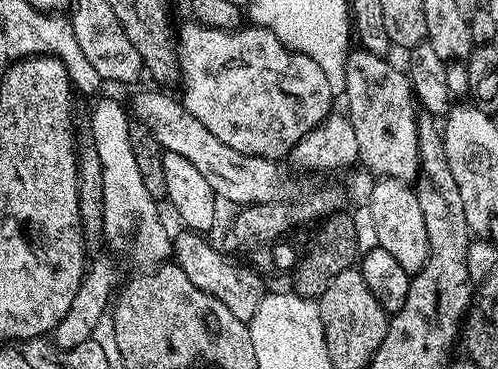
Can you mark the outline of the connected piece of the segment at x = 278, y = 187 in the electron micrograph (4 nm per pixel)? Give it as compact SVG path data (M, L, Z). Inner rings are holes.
M142 90L134 98L132 106L133 121L142 122L165 152L176 152L176 156L184 156L184 160L192 160L193 166L212 184L215 195L223 203L240 202L251 204L261 202L280 202L294 190L294 182L281 170L279 163L273 158L261 158L244 152L236 152L236 148L228 148L224 140L216 140L192 112L188 112L177 97L161 94L158 90Z

